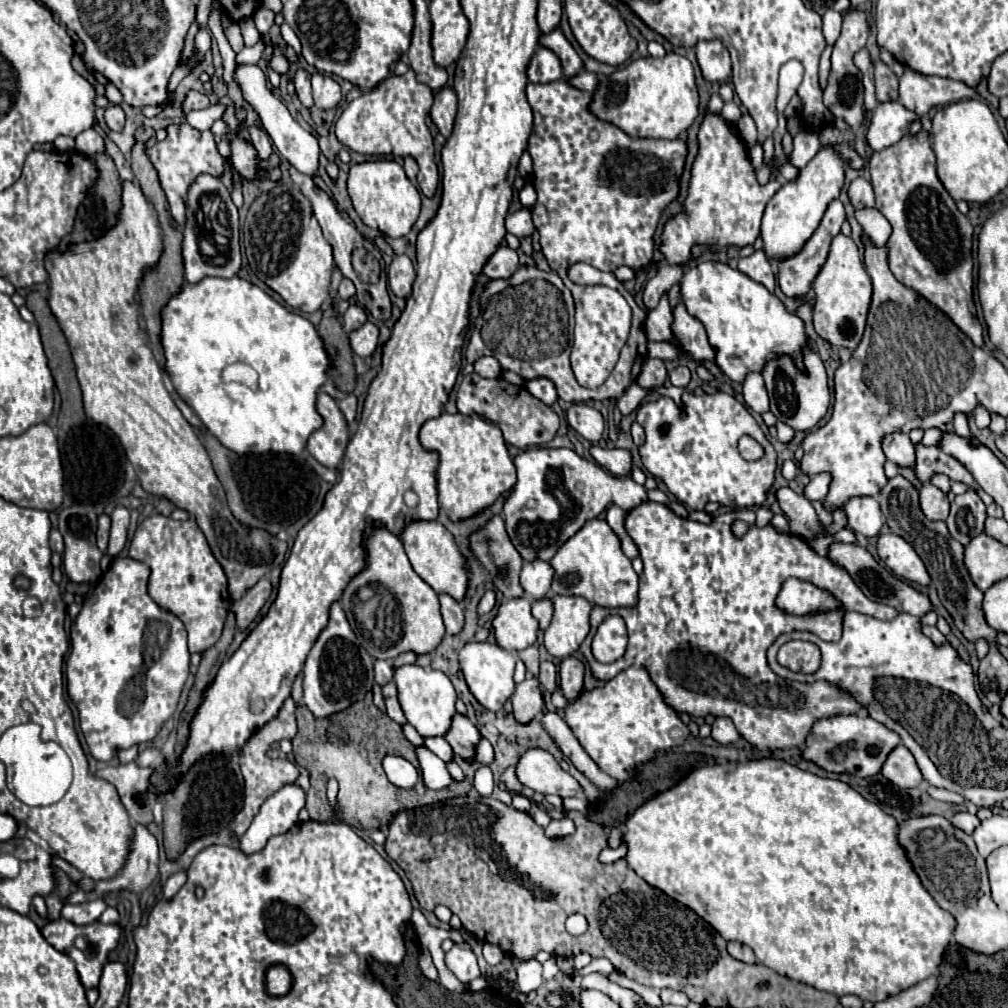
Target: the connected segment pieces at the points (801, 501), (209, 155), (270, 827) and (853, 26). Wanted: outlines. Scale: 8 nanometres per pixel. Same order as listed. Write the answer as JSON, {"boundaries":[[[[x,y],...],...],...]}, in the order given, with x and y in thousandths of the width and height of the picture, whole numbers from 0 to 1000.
{"boundaries":[[[[774,483],[770,485],[770,497],[774,499],[778,511],[784,515],[786,529],[798,531],[800,535],[810,533],[810,527],[813,525],[813,515],[800,493],[788,489],[784,483]]],[[[187,122],[169,124],[165,130],[167,130],[167,136],[163,140],[155,142],[147,150],[147,156],[153,164],[153,168],[157,170],[157,176],[159,176],[161,188],[165,191],[171,215],[175,217],[175,221],[183,223],[183,219],[185,219],[183,195],[185,195],[185,189],[187,189],[188,182],[198,172],[210,172],[210,174],[218,176],[218,172],[222,168],[222,158],[218,156],[216,148],[214,148],[214,142],[212,142],[212,134],[208,130],[196,130],[196,128],[188,126]]],[[[284,779],[268,789],[258,801],[246,824],[240,828],[236,842],[242,848],[260,844],[268,830],[282,828],[292,816],[296,816],[296,807],[304,799],[304,787],[296,779]]],[[[843,9],[835,21],[835,33],[827,43],[825,51],[825,70],[821,76],[821,84],[817,88],[817,104],[825,110],[829,118],[835,118],[843,126],[853,126],[857,122],[857,84],[855,70],[847,64],[847,55],[857,49],[861,39],[861,21],[859,15],[851,9]]]]}

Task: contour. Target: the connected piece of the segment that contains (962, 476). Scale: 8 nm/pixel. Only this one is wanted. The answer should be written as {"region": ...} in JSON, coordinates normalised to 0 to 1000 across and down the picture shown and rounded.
{"region":[[[909,439],[907,443],[909,443],[909,459],[905,467],[915,481],[919,481],[929,469],[937,469],[944,477],[954,477],[958,481],[966,479],[962,467],[958,467],[958,463],[950,459],[950,455],[937,449],[933,443],[917,443],[915,439]]]}

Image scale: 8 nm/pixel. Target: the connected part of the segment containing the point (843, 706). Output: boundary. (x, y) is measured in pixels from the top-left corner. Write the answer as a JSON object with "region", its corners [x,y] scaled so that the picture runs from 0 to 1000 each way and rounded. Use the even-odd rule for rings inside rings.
{"region":[[[641,497],[641,499],[637,499],[637,501],[629,503],[629,505],[625,505],[623,511],[621,511],[619,523],[621,523],[621,529],[625,531],[625,535],[631,539],[631,543],[633,543],[633,547],[635,547],[635,555],[637,555],[637,559],[639,559],[639,564],[637,564],[637,568],[635,568],[633,598],[631,598],[629,602],[623,602],[623,604],[617,604],[617,602],[613,602],[613,604],[607,604],[607,602],[587,602],[587,608],[585,608],[585,628],[583,628],[583,632],[579,634],[579,638],[575,640],[575,648],[579,650],[581,658],[585,660],[587,670],[589,670],[591,674],[595,674],[595,676],[605,676],[605,674],[611,672],[617,664],[623,664],[623,662],[627,662],[627,660],[639,662],[639,664],[645,668],[647,678],[655,684],[655,688],[657,688],[661,699],[667,701],[671,707],[683,707],[683,709],[687,709],[687,711],[700,711],[700,709],[706,709],[706,711],[724,711],[724,713],[728,715],[732,727],[734,727],[742,737],[746,737],[748,741],[752,741],[752,743],[786,743],[786,741],[798,739],[800,729],[804,727],[806,719],[808,719],[812,713],[823,711],[823,709],[831,709],[831,707],[835,707],[835,709],[849,707],[849,705],[853,703],[853,699],[851,699],[841,688],[837,688],[835,684],[831,684],[831,682],[823,680],[823,678],[817,678],[817,676],[810,676],[810,678],[806,678],[806,680],[804,680],[804,678],[792,678],[792,676],[784,676],[784,678],[782,678],[782,676],[770,672],[768,666],[762,662],[762,658],[760,658],[760,644],[762,644],[762,642],[766,640],[766,636],[770,636],[770,632],[774,632],[776,628],[784,628],[786,624],[790,624],[790,626],[804,626],[804,628],[810,628],[812,632],[815,632],[817,636],[831,636],[831,634],[833,634],[833,628],[835,628],[835,610],[833,610],[833,608],[810,608],[810,610],[802,610],[802,612],[786,612],[786,610],[776,608],[776,606],[768,600],[768,594],[770,594],[770,590],[772,590],[776,578],[778,578],[782,572],[792,572],[792,574],[804,576],[804,578],[808,578],[808,580],[812,580],[812,582],[815,582],[815,584],[825,586],[825,588],[835,596],[835,600],[837,600],[839,604],[851,606],[851,608],[857,608],[857,610],[863,610],[863,612],[869,612],[869,614],[887,614],[887,612],[891,610],[891,606],[889,606],[887,602],[879,602],[879,600],[875,600],[875,598],[863,596],[863,594],[855,588],[855,584],[847,578],[847,574],[843,574],[843,570],[841,570],[835,563],[827,561],[821,553],[813,553],[796,533],[772,529],[766,521],[760,521],[760,523],[752,525],[752,523],[748,523],[748,515],[750,515],[750,511],[748,511],[746,505],[726,505],[726,507],[722,507],[722,509],[710,511],[710,513],[706,515],[706,519],[696,521],[696,519],[690,519],[690,517],[685,517],[685,515],[677,515],[677,513],[673,513],[667,505],[663,505],[661,501],[647,499],[647,497]],[[728,515],[738,515],[740,519],[744,519],[742,529],[740,529],[736,535],[730,535],[730,533],[726,531],[726,527],[724,527],[724,521],[726,521]],[[601,610],[615,610],[615,612],[621,616],[621,622],[623,622],[623,644],[621,644],[621,650],[619,650],[615,656],[609,656],[609,658],[605,658],[605,660],[593,658],[593,656],[587,652],[587,648],[585,648],[585,636],[587,636],[587,632],[589,632],[589,628],[591,628],[591,620],[595,620],[597,614],[599,614]]]}

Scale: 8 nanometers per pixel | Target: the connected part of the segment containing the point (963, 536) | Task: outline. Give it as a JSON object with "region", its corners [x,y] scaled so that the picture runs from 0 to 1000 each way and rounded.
{"region":[[[960,485],[958,489],[948,491],[938,521],[950,539],[958,541],[964,533],[972,531],[976,527],[976,517],[978,501],[968,485]]]}

